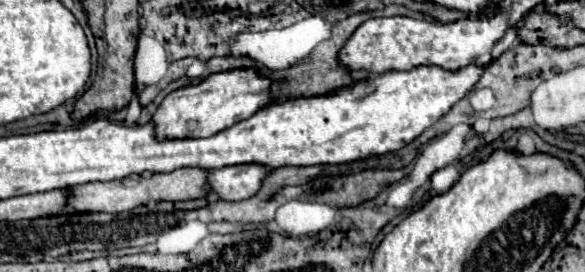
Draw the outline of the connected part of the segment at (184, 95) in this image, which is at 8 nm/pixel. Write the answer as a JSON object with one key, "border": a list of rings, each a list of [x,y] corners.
{"border":[[[235,67],[219,73],[211,73],[195,85],[181,87],[169,93],[153,115],[157,137],[183,139],[183,137],[209,137],[215,135],[241,119],[249,119],[265,105],[273,103],[271,95],[273,81],[259,73],[255,67]]]}

